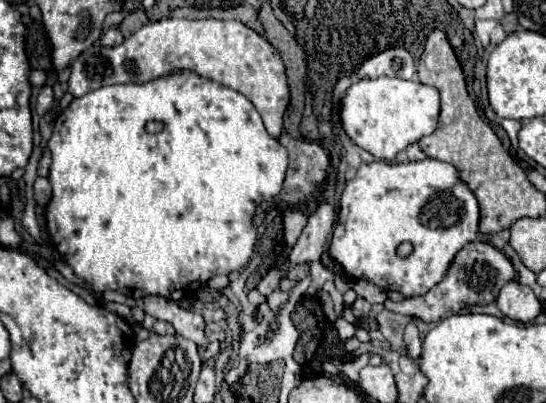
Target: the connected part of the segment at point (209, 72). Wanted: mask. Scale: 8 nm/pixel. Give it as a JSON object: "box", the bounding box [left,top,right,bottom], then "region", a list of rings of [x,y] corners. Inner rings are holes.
{"box":[69,17,289,139],"region":[[[169,17],[141,27],[121,45],[103,47],[95,43],[73,61],[69,93],[77,98],[103,85],[149,83],[159,77],[179,73],[183,69],[195,71],[201,77],[213,79],[233,91],[243,93],[263,117],[267,133],[279,139],[283,131],[283,115],[289,105],[285,65],[273,45],[241,21],[191,21]]]}

